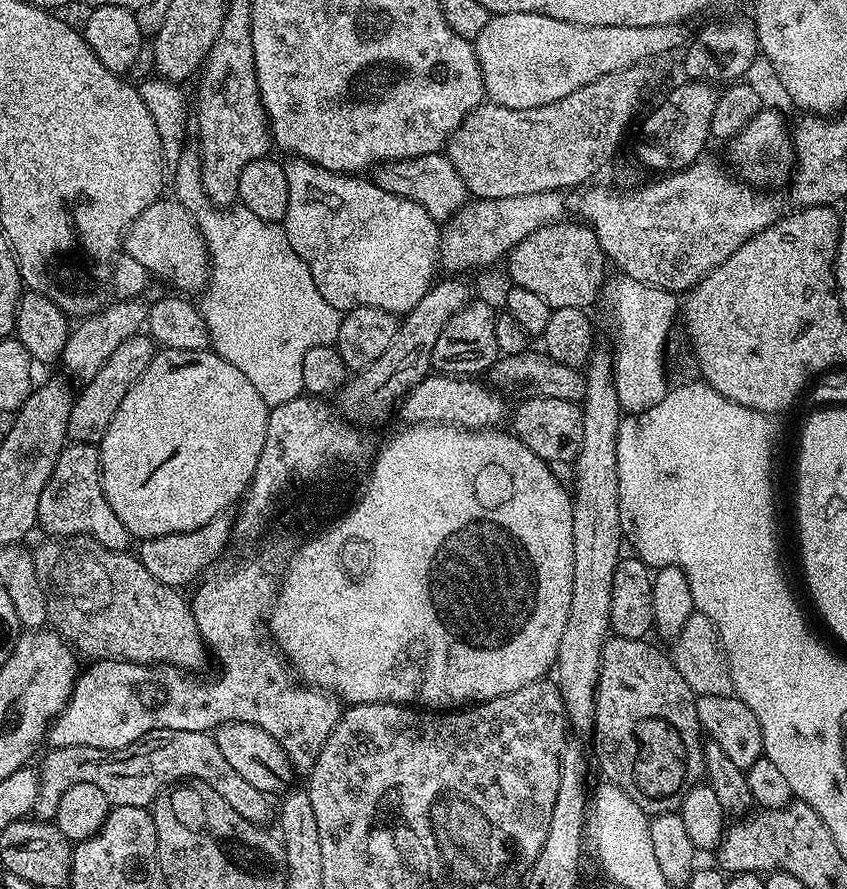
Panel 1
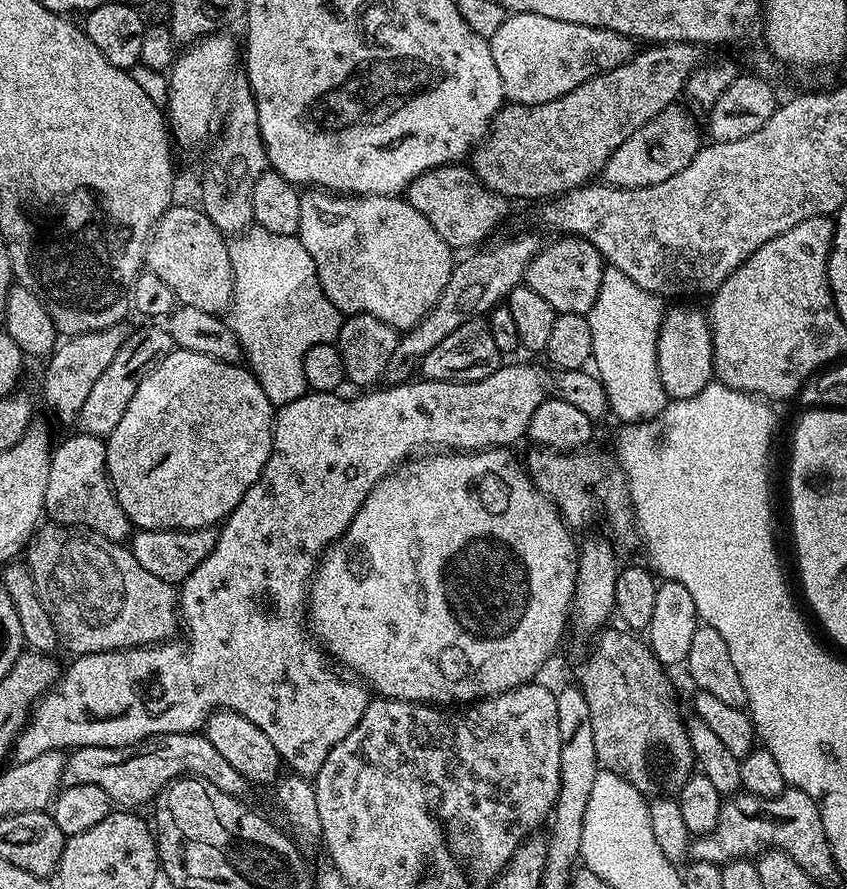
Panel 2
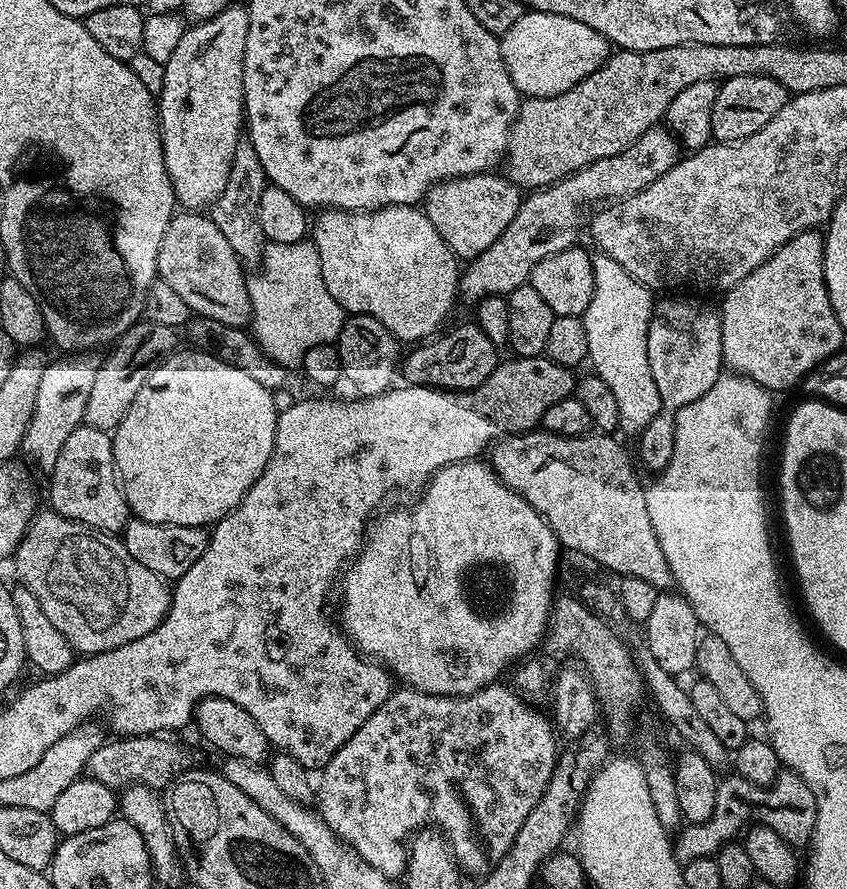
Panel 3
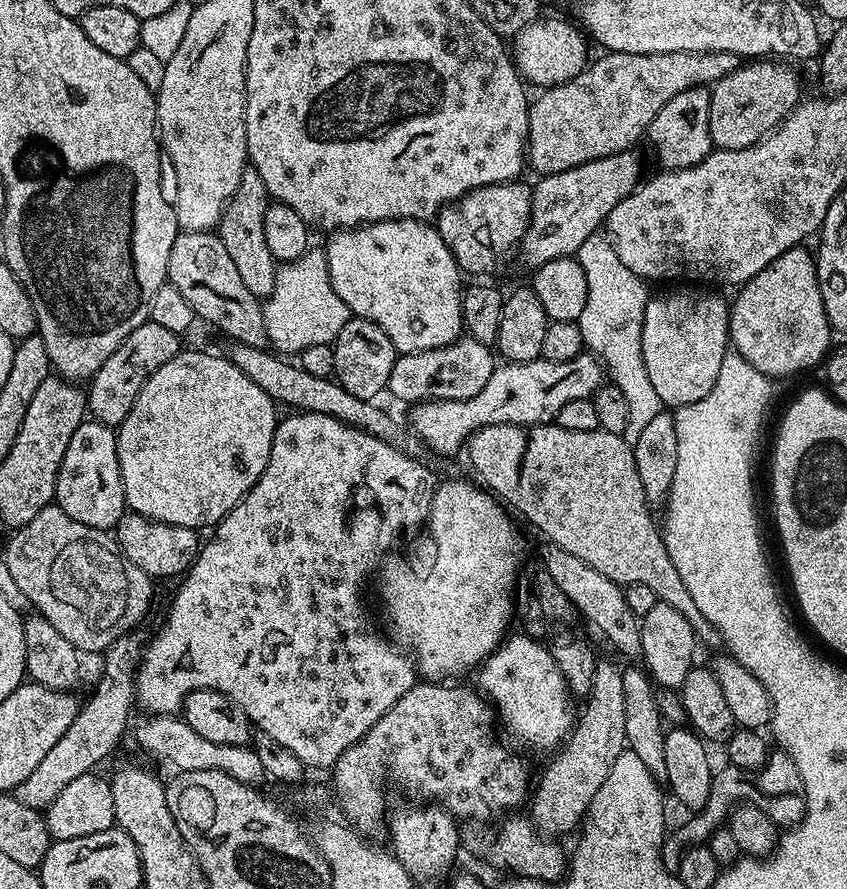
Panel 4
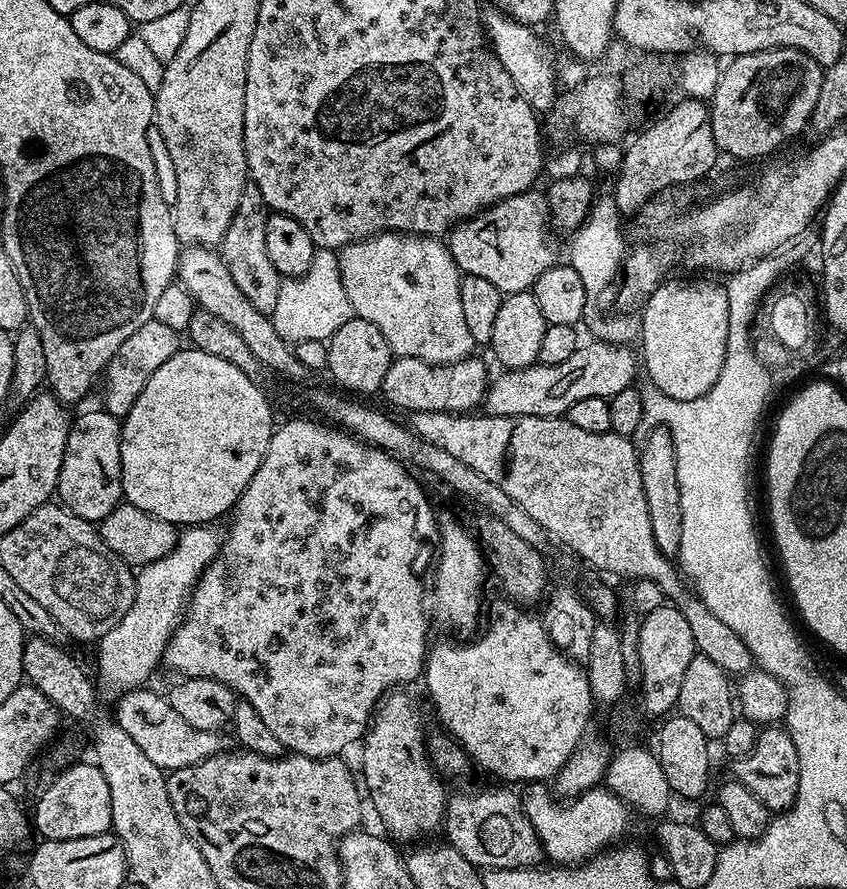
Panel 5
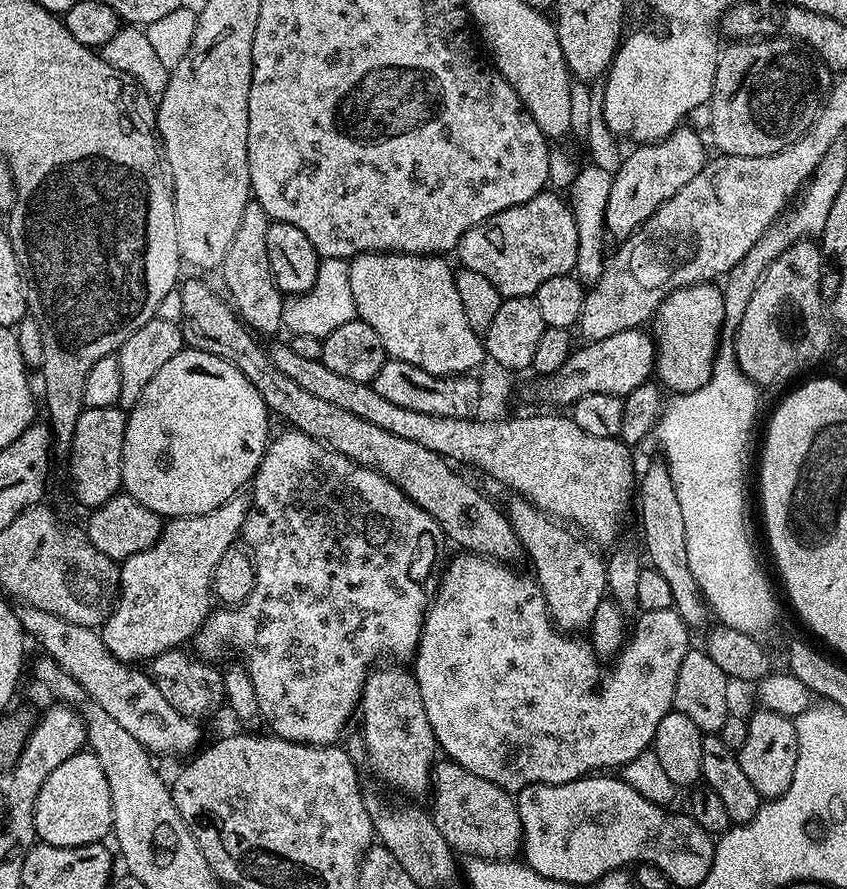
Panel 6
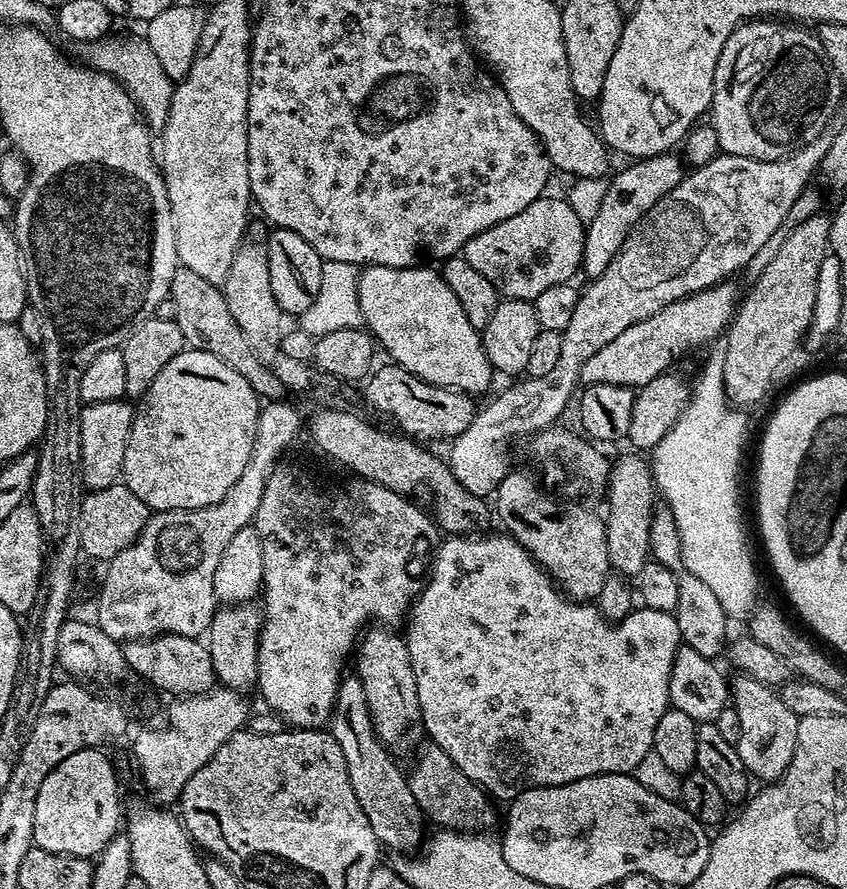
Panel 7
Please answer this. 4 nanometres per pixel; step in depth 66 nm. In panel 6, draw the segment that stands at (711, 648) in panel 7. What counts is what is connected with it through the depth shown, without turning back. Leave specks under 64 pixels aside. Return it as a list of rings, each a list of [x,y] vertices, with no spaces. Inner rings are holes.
[[[662,460],[652,463],[638,480],[637,501],[640,500],[640,516],[644,532],[644,544],[648,554],[649,565],[666,578],[670,592],[674,596],[673,607],[686,622],[689,629],[703,629],[710,620],[711,609],[690,570],[689,558],[686,551],[686,528],[682,506],[678,503],[676,483],[670,478],[667,463]]]

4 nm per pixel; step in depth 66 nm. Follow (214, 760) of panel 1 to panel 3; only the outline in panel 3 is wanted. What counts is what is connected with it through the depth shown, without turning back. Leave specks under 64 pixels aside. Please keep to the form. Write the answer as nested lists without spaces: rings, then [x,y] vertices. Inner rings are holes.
[[[160,734],[109,739],[94,754],[90,754],[87,779],[102,782],[102,786],[113,790],[130,788],[133,784],[144,784],[157,790],[167,789],[185,767],[183,750],[168,739],[172,738],[165,738]]]

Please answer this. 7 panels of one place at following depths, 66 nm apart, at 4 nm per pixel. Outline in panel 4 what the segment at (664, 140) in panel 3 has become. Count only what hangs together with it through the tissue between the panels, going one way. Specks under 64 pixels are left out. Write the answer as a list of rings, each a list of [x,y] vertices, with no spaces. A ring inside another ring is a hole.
[[[629,150],[627,152],[619,152],[618,154],[610,154],[606,158],[598,158],[594,162],[586,162],[582,166],[574,166],[570,170],[562,170],[558,174],[550,174],[549,176],[540,176],[537,179],[537,184],[532,188],[532,209],[530,210],[530,218],[532,219],[529,224],[524,239],[522,241],[522,253],[524,252],[524,260],[529,264],[532,270],[540,268],[546,262],[550,262],[554,258],[562,258],[563,256],[575,257],[586,238],[591,235],[599,233],[602,225],[607,221],[610,210],[614,210],[614,206],[618,206],[618,202],[622,202],[622,198],[626,198],[632,192],[635,192],[638,185],[641,183],[642,175],[640,176],[640,160],[635,156],[635,151]]]

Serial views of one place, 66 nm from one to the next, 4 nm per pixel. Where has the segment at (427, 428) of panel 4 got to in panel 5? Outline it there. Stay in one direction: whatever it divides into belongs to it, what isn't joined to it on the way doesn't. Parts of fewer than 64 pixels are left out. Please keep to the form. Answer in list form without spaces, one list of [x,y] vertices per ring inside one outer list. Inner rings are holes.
[[[593,339],[592,344],[581,343],[580,347],[566,358],[566,362],[557,364],[531,364],[529,368],[513,368],[501,371],[500,377],[488,385],[488,395],[484,397],[483,407],[489,416],[558,416],[563,417],[582,398],[602,398],[608,400],[614,394],[633,387],[638,370],[638,356],[631,347],[623,344],[605,344],[600,339]]]

